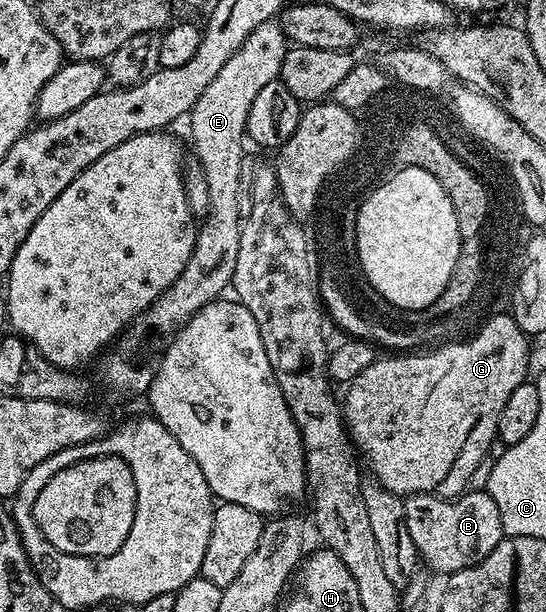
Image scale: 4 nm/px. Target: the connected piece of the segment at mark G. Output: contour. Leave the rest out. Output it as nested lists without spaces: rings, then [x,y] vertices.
[[[510,314],[489,317],[480,333],[465,344],[448,344],[421,356],[392,354],[389,360],[377,358],[347,385],[348,393],[342,396],[342,413],[348,439],[366,468],[368,463],[371,479],[394,495],[401,498],[427,492],[445,498],[461,495],[469,487],[468,479],[479,470],[492,440],[494,444],[497,439],[496,423],[502,406],[506,406],[506,398],[529,379],[530,340]]]

